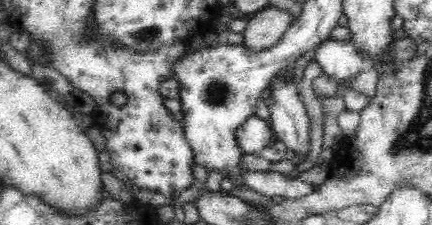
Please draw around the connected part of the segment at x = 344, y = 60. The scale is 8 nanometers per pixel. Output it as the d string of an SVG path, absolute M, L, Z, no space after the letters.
M325 39L316 49L314 62L320 63L323 72L343 88L350 88L351 82L360 74L362 57L358 55L353 42Z

